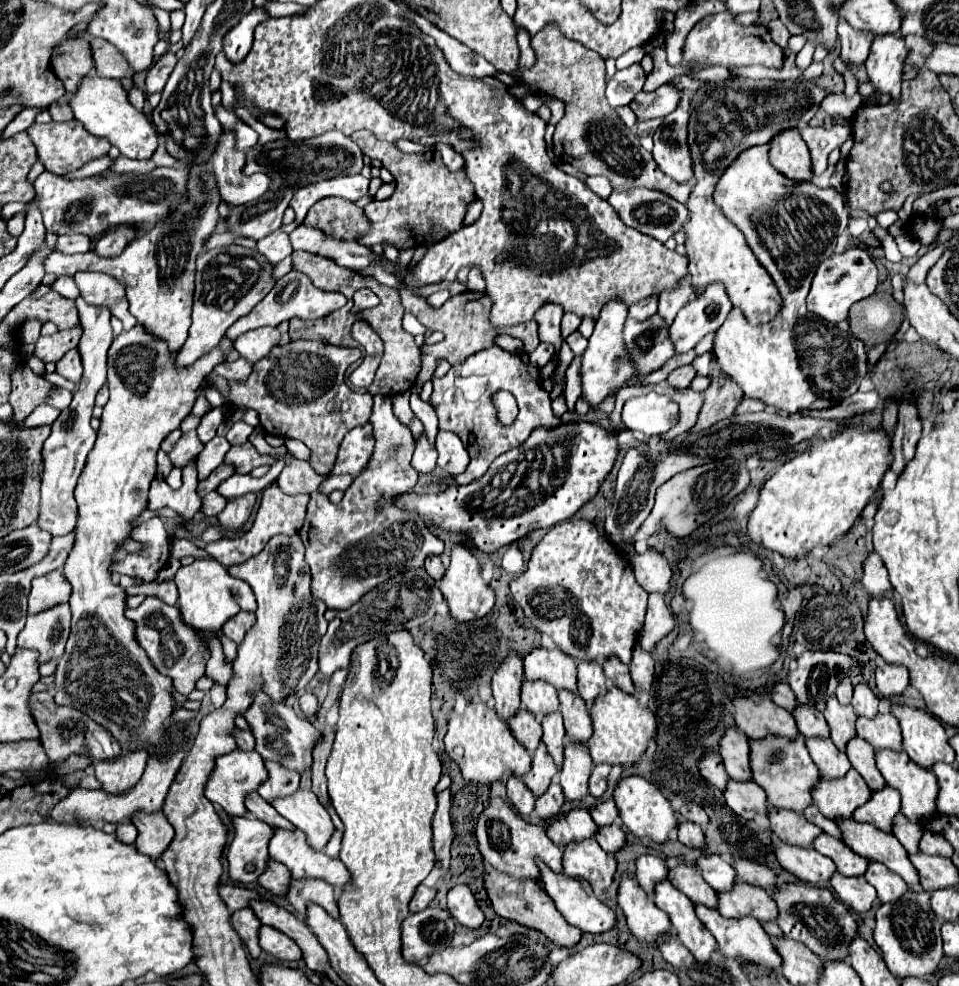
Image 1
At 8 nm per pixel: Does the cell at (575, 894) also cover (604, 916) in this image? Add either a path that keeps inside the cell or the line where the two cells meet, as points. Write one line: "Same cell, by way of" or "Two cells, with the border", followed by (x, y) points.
Same cell, by way of (587, 907)

